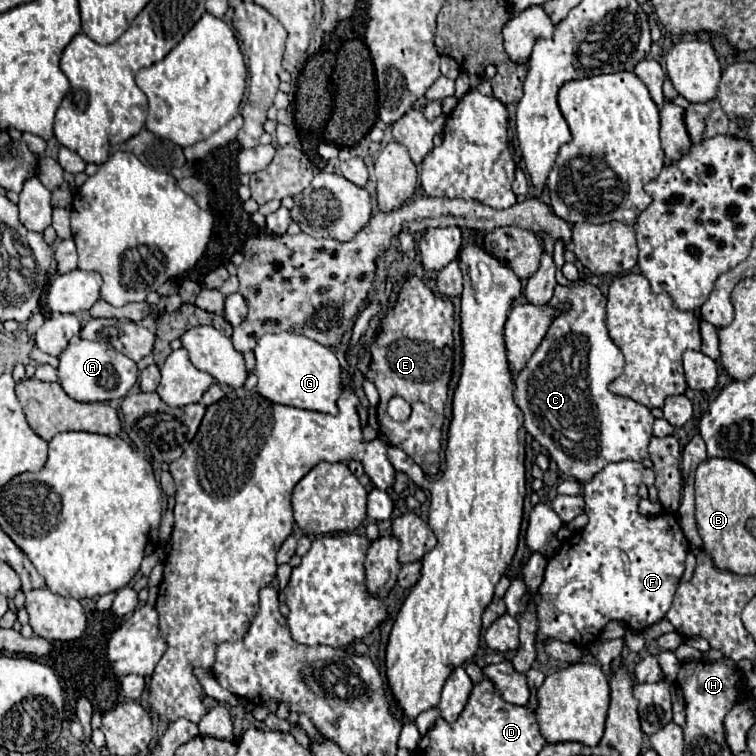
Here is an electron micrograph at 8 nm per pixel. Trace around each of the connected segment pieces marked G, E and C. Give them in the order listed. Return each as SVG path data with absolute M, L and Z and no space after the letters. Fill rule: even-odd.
M278 332L264 334L256 348L256 374L258 392L276 404L286 404L304 410L316 410L326 414L336 414L336 400L340 396L340 362L332 350L326 346L296 334Z
M410 278L402 284L398 302L388 310L382 320L382 332L372 344L374 384L380 394L378 422L382 440L404 450L426 476L436 476L440 466L440 442L444 424L444 402L448 398L448 382L452 376L452 328L454 328L454 306L448 298L436 296L422 280ZM400 396L412 406L412 414L406 422L396 422L388 416L386 404L390 398Z
M576 280L574 288L564 288L557 284L548 304L556 308L567 303L572 306L570 312L554 320L548 334L540 342L538 350L528 360L526 368L522 368L516 374L514 400L518 408L524 412L526 418L524 428L528 430L528 434L532 434L532 438L540 442L540 446L550 454L550 458L558 464L558 468L564 474L574 476L580 482L586 482L610 462L622 460L642 462L644 458L648 458L648 442L652 438L654 418L646 406L630 398L616 396L608 390L608 384L622 374L624 356L608 336L606 298L602 296L602 292L596 286L586 284L584 280Z

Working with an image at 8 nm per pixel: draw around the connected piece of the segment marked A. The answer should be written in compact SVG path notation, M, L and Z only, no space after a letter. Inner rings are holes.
M84 338L70 340L68 348L58 356L58 384L62 390L78 402L94 404L94 402L108 402L124 398L130 388L136 384L138 368L136 364L116 348L110 348L110 344L92 342Z

